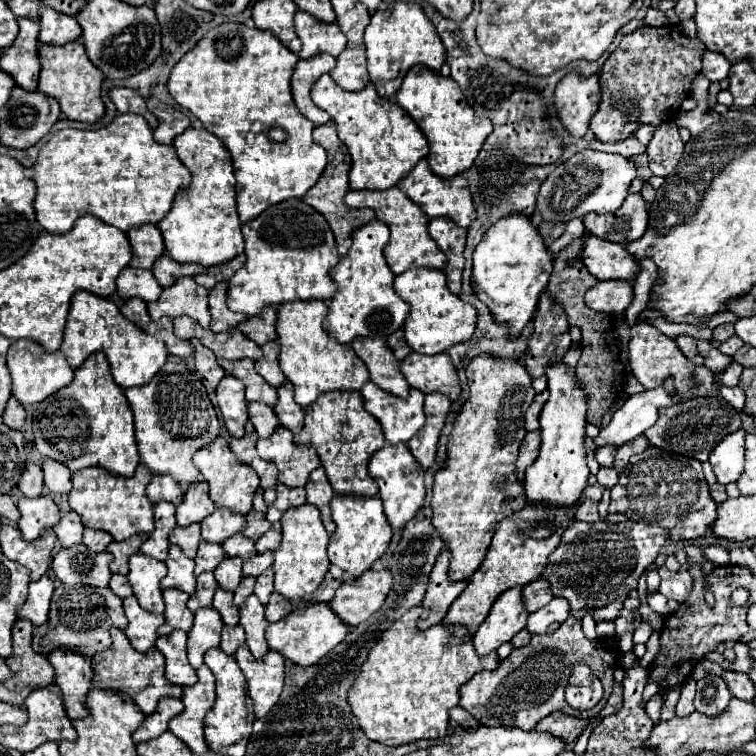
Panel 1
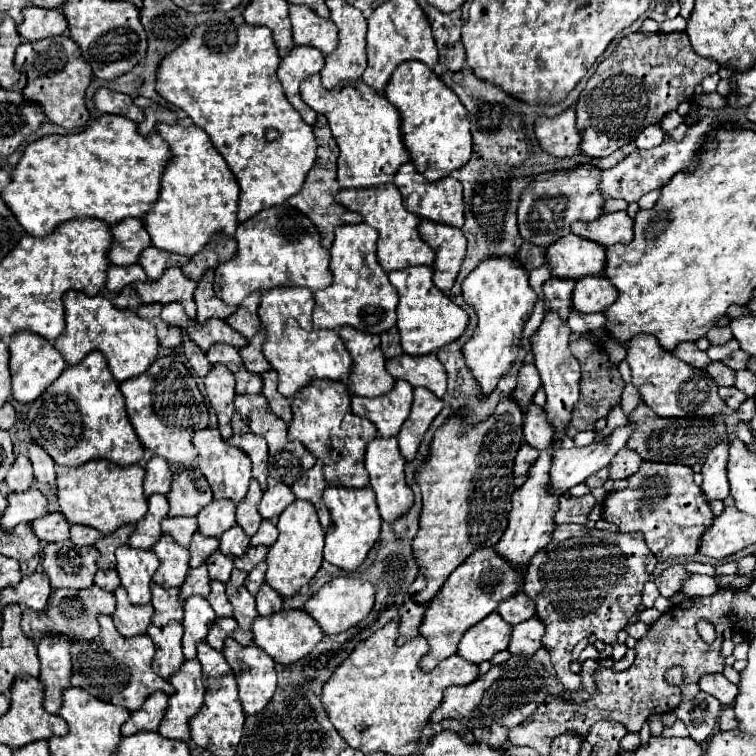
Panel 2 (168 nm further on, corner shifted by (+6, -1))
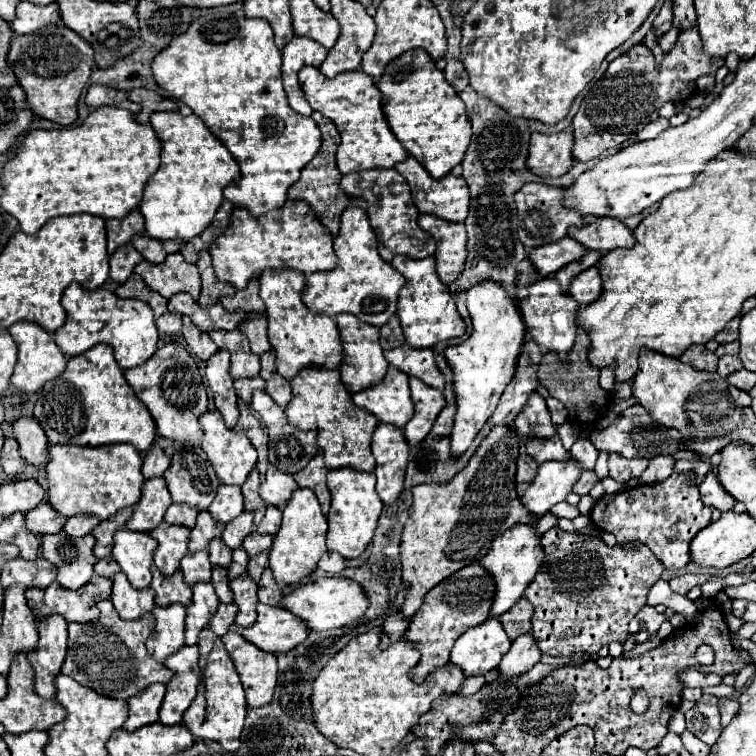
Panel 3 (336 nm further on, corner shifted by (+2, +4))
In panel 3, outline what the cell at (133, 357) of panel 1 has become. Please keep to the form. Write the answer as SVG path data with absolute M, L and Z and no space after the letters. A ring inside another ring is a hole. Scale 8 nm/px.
M73 283L65 289L61 303L67 311L67 321L53 333L53 339L65 355L75 357L97 343L107 343L113 347L119 367L127 371L145 363L155 353L159 333L153 321L153 311L145 301L121 299L107 289L85 289Z

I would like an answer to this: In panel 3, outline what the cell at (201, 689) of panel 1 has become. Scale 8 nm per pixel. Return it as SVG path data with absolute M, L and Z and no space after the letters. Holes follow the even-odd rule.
M183 645L177 653L169 655L163 663L175 673L167 683L167 693L159 709L159 721L165 725L179 725L183 713L189 709L197 695L197 685L201 681L199 671L199 649L193 645Z

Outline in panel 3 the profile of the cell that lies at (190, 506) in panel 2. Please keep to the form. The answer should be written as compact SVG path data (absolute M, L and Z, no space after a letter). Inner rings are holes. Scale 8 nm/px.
M177 443L171 467L165 471L167 489L175 503L187 503L197 511L203 511L217 493L219 479L199 445Z

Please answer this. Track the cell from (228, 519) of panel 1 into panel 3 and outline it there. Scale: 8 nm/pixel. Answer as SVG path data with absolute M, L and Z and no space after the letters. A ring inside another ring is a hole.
M219 485L219 491L213 499L213 503L209 505L209 513L221 521L221 523L229 523L231 519L235 519L237 515L243 513L243 495L241 495L241 487L233 487L233 485Z

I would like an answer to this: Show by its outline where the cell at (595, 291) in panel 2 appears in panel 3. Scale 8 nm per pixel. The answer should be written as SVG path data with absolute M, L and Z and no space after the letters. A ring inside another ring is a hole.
M593 265L589 269L585 269L583 273L579 273L571 283L569 289L571 297L579 303L579 305L587 305L593 303L599 295L601 295L601 277L599 277L599 269Z

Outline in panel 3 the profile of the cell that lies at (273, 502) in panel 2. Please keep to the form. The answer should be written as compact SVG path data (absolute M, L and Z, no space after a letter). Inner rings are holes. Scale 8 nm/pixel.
M269 465L265 481L259 485L259 495L267 505L283 507L291 499L293 491L297 487L299 485L295 483L295 479L291 475L285 475L285 473L277 471L277 467Z

